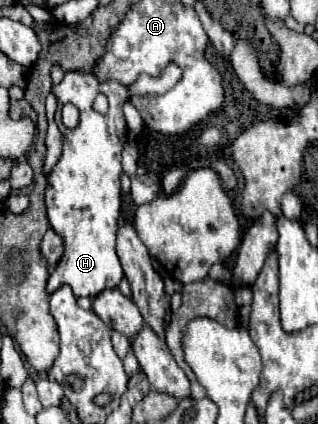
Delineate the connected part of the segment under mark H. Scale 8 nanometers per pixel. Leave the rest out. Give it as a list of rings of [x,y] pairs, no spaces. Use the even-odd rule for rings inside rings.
[[[169,64],[159,76],[141,74],[131,86],[123,86],[117,80],[102,81],[95,74],[83,74],[77,70],[65,72],[65,78],[59,82],[59,98],[55,122],[63,134],[63,152],[59,162],[53,166],[53,172],[47,176],[49,186],[45,192],[47,216],[51,228],[61,234],[65,252],[53,270],[47,292],[57,290],[61,284],[69,284],[73,294],[93,298],[107,288],[117,288],[123,278],[123,268],[115,252],[115,238],[119,230],[121,216],[121,152],[127,138],[127,124],[123,116],[123,104],[133,94],[161,94],[167,92],[181,78],[181,68],[177,64]],[[104,94],[109,98],[109,114],[99,114],[91,108],[95,96]],[[71,102],[79,108],[81,120],[77,128],[67,130],[59,120],[61,106]]]

